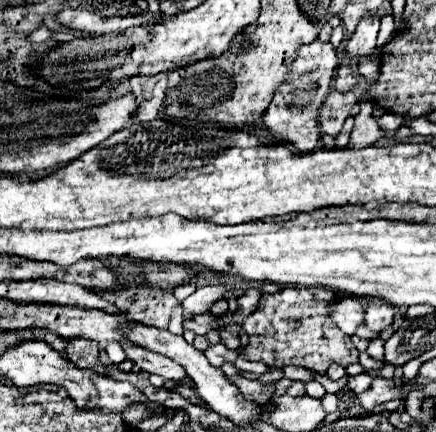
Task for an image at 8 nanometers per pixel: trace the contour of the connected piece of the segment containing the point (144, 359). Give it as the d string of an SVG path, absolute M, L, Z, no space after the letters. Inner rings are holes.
M122 344L128 358L144 372L148 374L158 374L164 380L174 380L174 382L182 382L188 378L184 366L174 364L174 360L158 356L154 352L142 352L142 348L130 348L130 344Z

